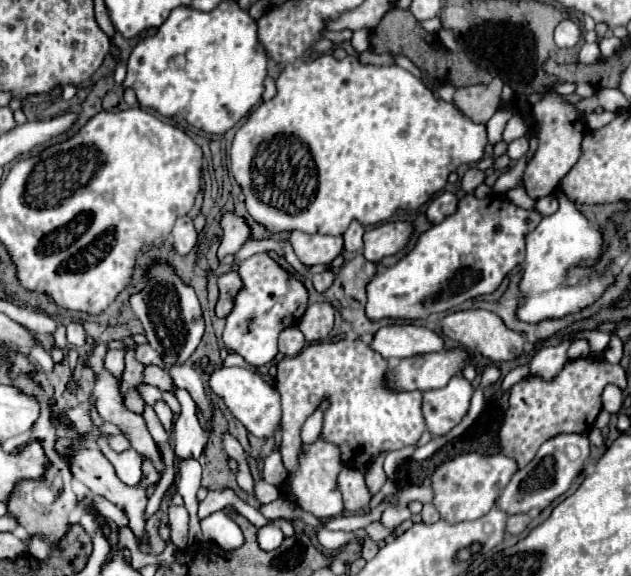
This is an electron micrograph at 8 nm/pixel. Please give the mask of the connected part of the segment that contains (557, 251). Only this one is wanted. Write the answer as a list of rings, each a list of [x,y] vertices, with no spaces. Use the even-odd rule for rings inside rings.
[[[556,191],[556,197],[559,202],[558,211],[554,215],[542,217],[540,225],[526,235],[526,265],[524,279],[520,283],[524,299],[518,307],[518,319],[526,323],[538,323],[542,319],[554,319],[576,313],[578,309],[594,303],[606,289],[606,285],[612,283],[612,273],[606,271],[600,277],[592,279],[588,285],[564,285],[564,277],[570,267],[582,263],[596,263],[598,255],[602,253],[602,235],[598,229],[592,229],[588,225],[588,219],[574,207],[574,203],[562,191]]]

